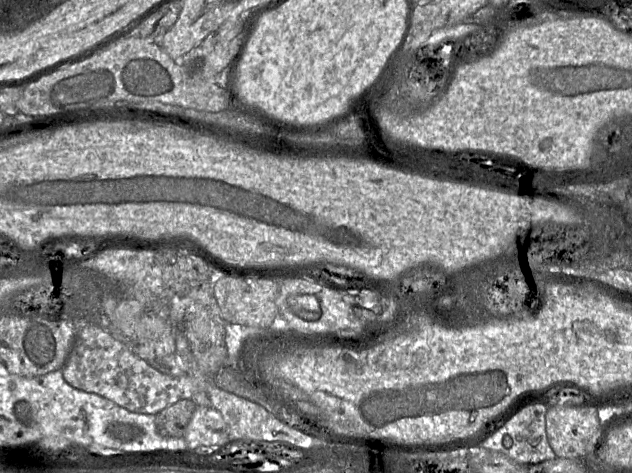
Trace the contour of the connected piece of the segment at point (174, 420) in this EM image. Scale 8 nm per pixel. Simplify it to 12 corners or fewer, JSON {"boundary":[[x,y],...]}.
{"boundary":[[182,399],[156,414],[156,431],[181,438],[196,409]]}

